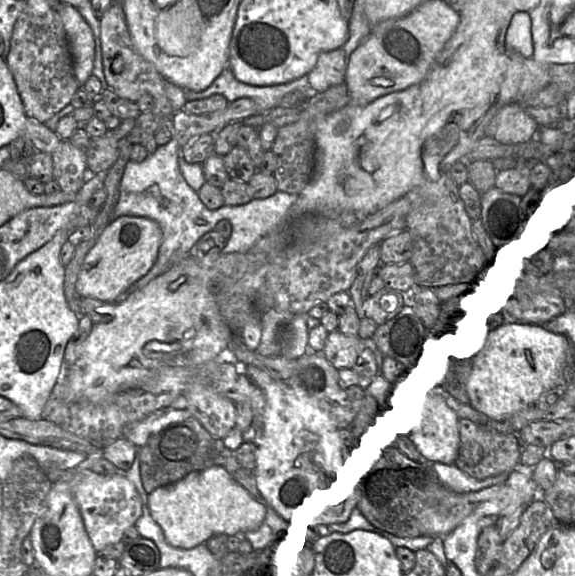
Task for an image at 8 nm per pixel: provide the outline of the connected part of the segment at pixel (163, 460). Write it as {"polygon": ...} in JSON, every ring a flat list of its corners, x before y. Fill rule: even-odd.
{"polygon":[[190,417,184,422,168,426,152,436,144,446,136,448,140,458,141,481,148,494,158,488,172,485,192,472,221,466,248,491,254,500,263,506,268,506,257,488,254,442,243,443,237,450,229,450,223,440,211,436,196,418]]}

